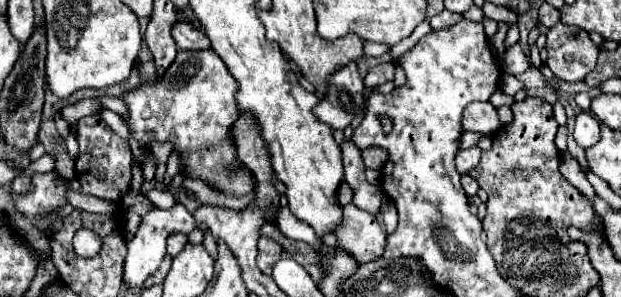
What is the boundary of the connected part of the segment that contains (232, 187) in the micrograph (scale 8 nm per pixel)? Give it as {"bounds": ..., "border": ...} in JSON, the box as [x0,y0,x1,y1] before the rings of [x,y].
{"bounds":[124,50,254,196],"border":[[[180,50],[162,78],[124,96],[130,108],[130,136],[146,144],[152,140],[170,140],[176,144],[176,150],[182,152],[184,170],[190,172],[192,178],[202,178],[234,196],[252,192],[254,186],[248,168],[236,170],[234,176],[224,174],[226,166],[240,166],[228,136],[238,118],[234,92],[238,92],[238,82],[226,72],[226,64],[218,60],[214,50]]]}

